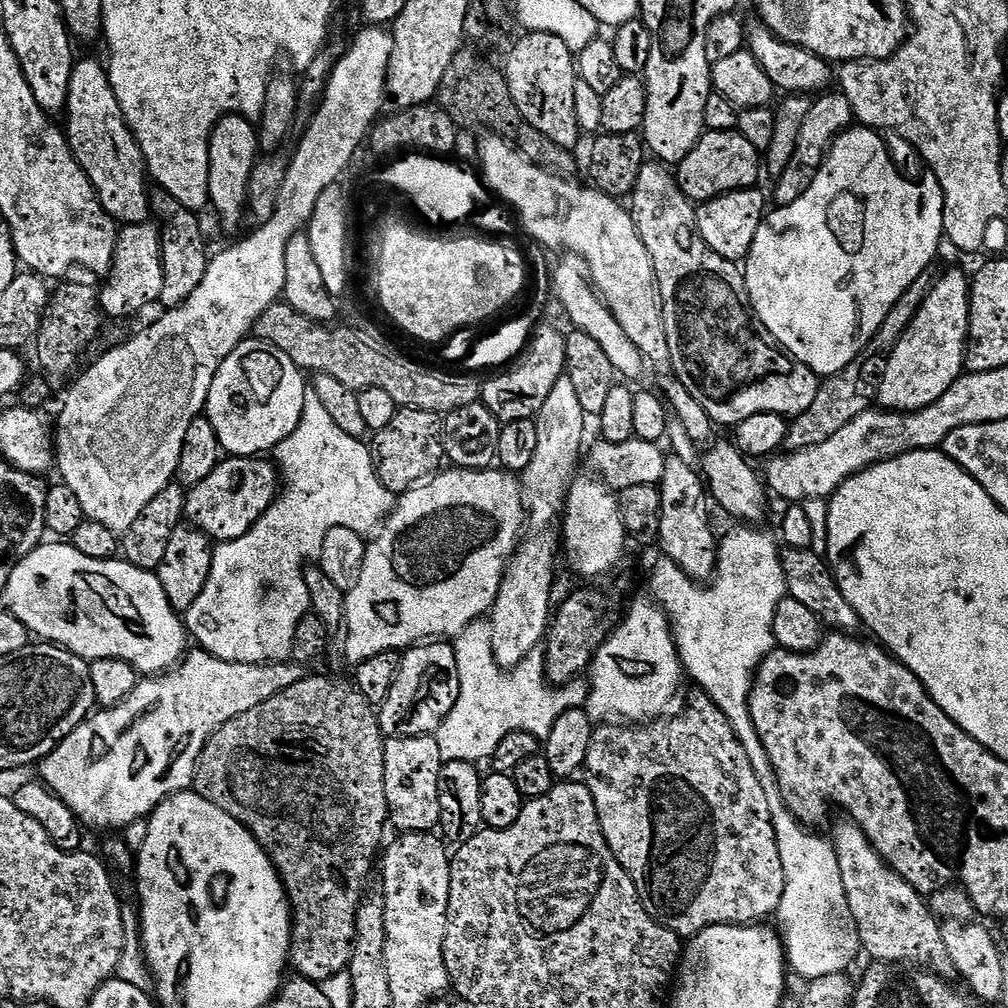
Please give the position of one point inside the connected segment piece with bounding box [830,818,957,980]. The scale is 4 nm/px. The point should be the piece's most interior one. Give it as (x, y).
(895, 925)

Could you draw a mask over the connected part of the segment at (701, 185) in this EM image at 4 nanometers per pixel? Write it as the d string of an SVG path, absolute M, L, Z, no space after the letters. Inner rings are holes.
M735 130L730 132L705 131L700 141L686 154L686 158L675 169L676 181L680 184L682 194L693 202L703 202L718 198L727 192L737 192L743 188L757 187L762 176L762 153L742 134Z

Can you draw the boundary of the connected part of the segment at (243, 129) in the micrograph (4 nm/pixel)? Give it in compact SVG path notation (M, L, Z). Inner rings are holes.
M232 113L212 128L208 143L208 196L211 207L220 213L226 228L234 228L245 219L250 174L259 156L259 131L249 117Z

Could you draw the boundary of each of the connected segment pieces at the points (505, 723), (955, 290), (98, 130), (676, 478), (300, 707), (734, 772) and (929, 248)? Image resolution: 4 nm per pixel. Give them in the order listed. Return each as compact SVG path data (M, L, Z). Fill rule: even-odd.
M477 622L455 637L454 647L458 658L458 702L446 714L436 733L441 761L487 761L498 750L498 742L506 734L529 732L537 738L546 738L554 730L554 722L566 710L584 708L588 703L587 683L577 678L570 684L550 686L544 677L544 653L537 650L529 654L516 668L503 669L494 658L488 624Z
M952 268L937 279L926 294L914 322L902 334L883 365L884 377L876 392L879 407L889 412L913 412L938 402L965 371L964 354L968 351L970 322L970 280Z
M96 60L75 61L67 116L68 145L86 178L90 178L106 214L110 214L120 226L145 223L150 216L150 180L146 175L144 155L136 136L128 128L122 106L118 106L118 98L114 94L114 86L110 86L108 69L101 61L100 64Z
M672 454L665 459L658 487L662 494L662 526L658 548L661 548L664 551L661 553L667 559L673 560L691 580L711 581L716 567L718 536L712 533L712 528L708 525L710 497L701 473L696 468L686 466L682 458Z
M305 675L303 680L294 682L294 686L282 690L282 694L274 694L274 698L266 698L262 706L254 706L254 710L246 710L246 714L238 714L230 718L230 722L220 725L216 733L208 739L202 754L196 763L192 788L206 802L214 802L218 810L226 810L230 818L242 822L246 830L250 830L257 842L266 850L266 854L274 862L278 874L284 883L288 895L288 904L292 908L292 950L290 964L297 968L299 975L305 980L325 982L331 976L345 971L352 957L354 946L354 930L356 929L356 911L364 901L368 879L372 876L372 867L377 867L378 853L381 851L380 839L384 836L384 824L389 823L386 806L386 758L384 757L385 734L380 729L380 717L377 709L351 683L343 684L340 680L331 680L328 676Z
M696 690L693 693L688 709L681 716L672 716L658 726L622 728L612 726L613 723L610 722L601 723L592 733L590 754L586 754L586 762L582 769L583 779L598 810L598 822L602 826L602 834L614 858L618 858L626 874L630 874L646 914L650 914L650 918L654 918L662 927L669 928L673 934L681 938L696 936L710 926L759 925L767 921L764 920L767 916L775 917L779 913L782 890L786 890L786 873L782 871L782 858L778 854L778 838L774 838L770 802L766 802L762 782L758 782L758 774L754 774L754 766L750 766L750 758L746 758L746 750L742 750L742 742L738 742L726 714L722 714L722 710L714 706L714 702L705 692Z
M853 126L841 132L832 143L832 147L828 149L822 166L814 174L807 190L794 202L773 207L773 212L771 209L765 215L763 222L758 226L758 234L754 237L754 246L750 246L750 254L742 264L748 297L758 319L764 323L766 330L770 330L770 334L777 344L793 360L802 362L811 372L821 378L838 374L846 366L850 366L850 362L854 362L854 358L858 358L858 354L870 342L870 338L874 338L874 334L878 334L878 326L882 326L886 314L890 314L890 309L894 307L894 302L898 302L898 298L902 298L902 294L906 294L906 290L912 283L918 282L918 278L923 272L927 272L933 267L932 259L935 258L936 251L940 248L940 240L942 244L945 239L944 195L936 177L931 174L925 175L925 180L920 180L917 184L912 180L907 180L896 169L896 164L892 161L892 156L888 153L888 148L880 136L883 135L877 129L863 126Z

